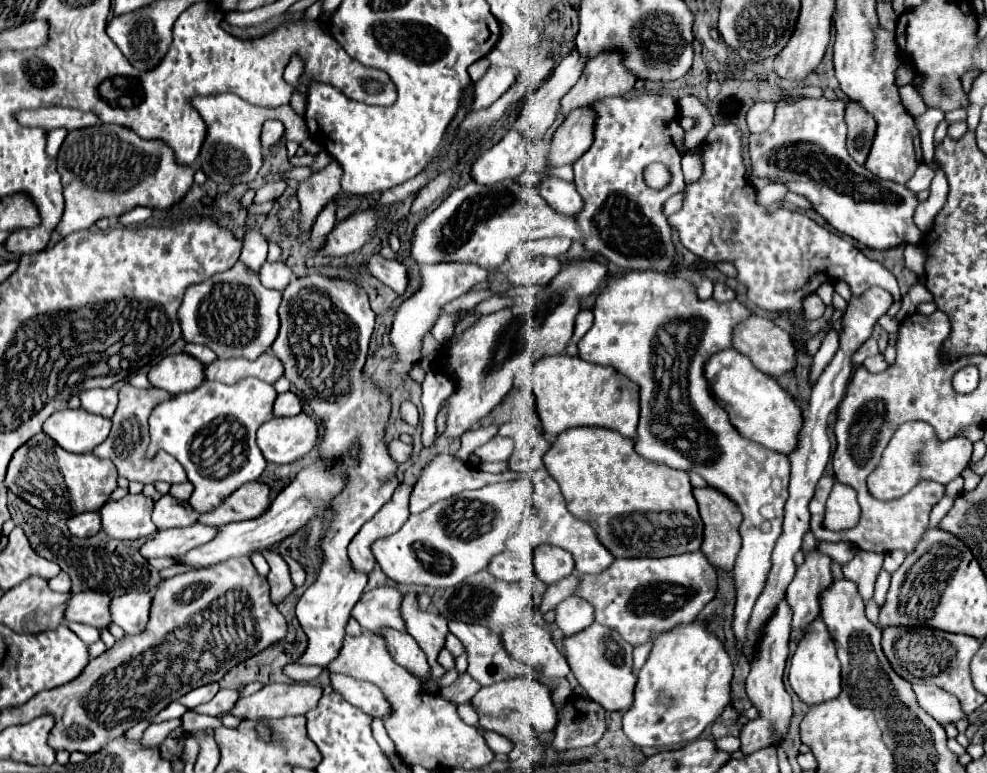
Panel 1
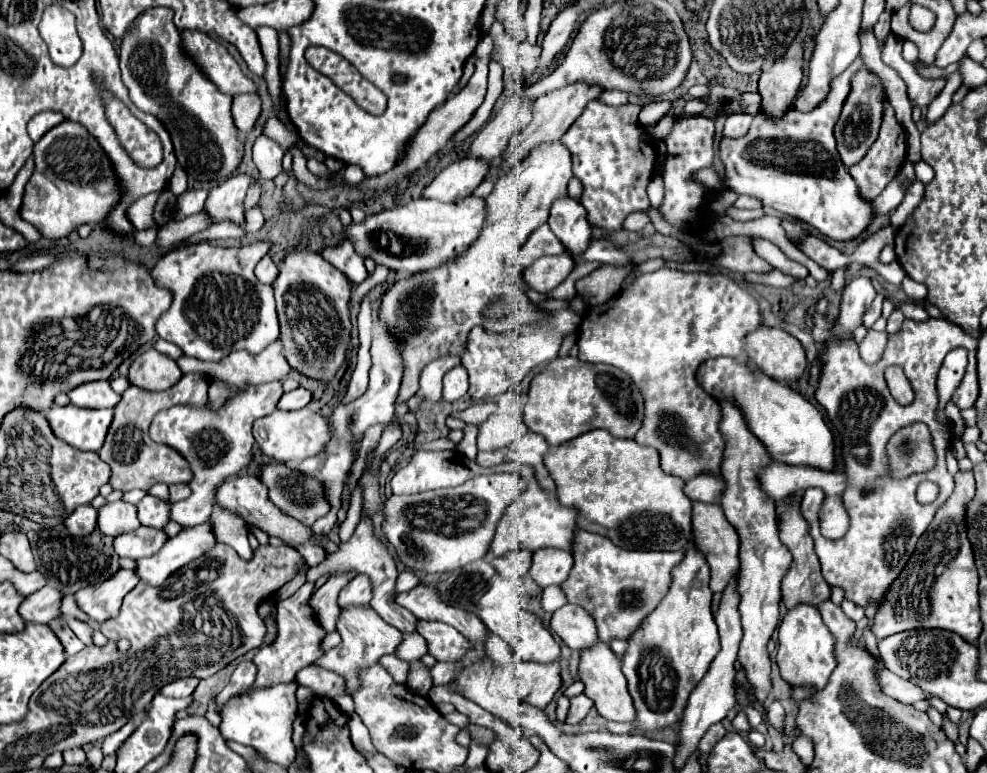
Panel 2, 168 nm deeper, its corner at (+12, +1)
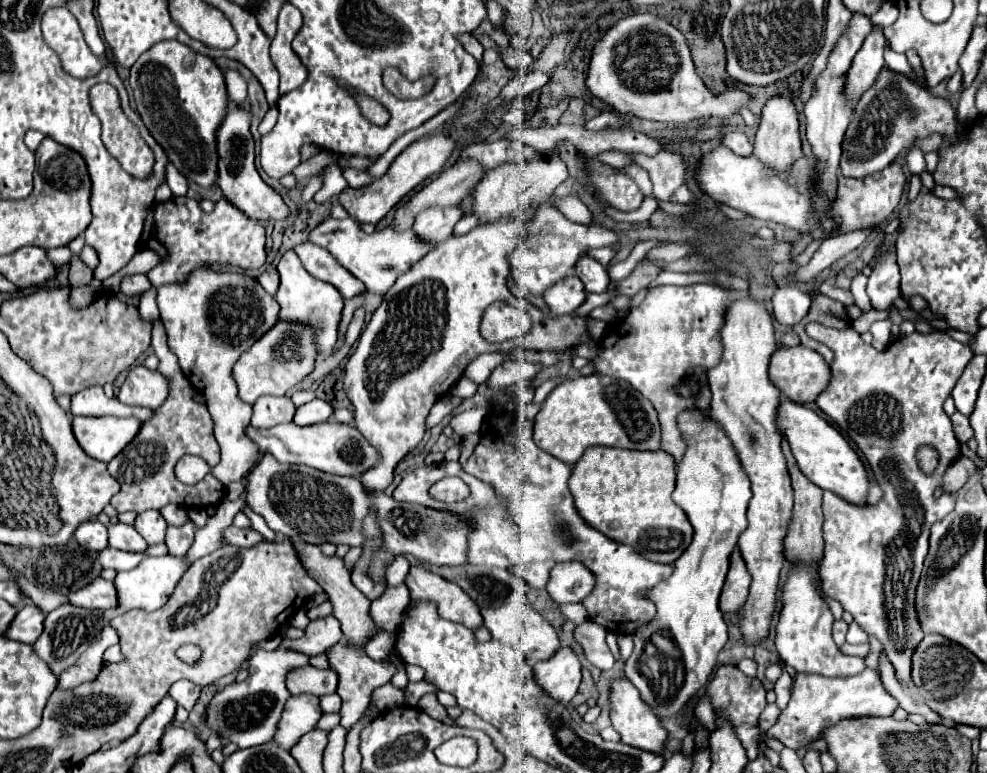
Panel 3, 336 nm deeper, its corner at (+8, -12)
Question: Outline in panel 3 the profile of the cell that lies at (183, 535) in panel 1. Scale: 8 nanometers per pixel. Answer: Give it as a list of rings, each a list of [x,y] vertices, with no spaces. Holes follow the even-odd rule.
[[[106,547],[100,553],[100,563],[102,563],[102,567],[110,567],[116,571],[128,571],[128,569],[136,567],[144,557],[146,557],[146,553],[130,553],[130,551]]]

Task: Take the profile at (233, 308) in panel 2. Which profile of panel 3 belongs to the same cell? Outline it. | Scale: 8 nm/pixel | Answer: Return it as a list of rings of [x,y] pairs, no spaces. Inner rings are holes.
[[[200,267],[200,271],[192,271],[188,275],[188,283],[166,283],[164,287],[158,287],[158,309],[160,319],[168,333],[168,347],[178,357],[180,367],[190,381],[190,385],[206,397],[206,407],[214,421],[214,437],[220,445],[222,459],[212,469],[212,475],[222,481],[224,487],[232,481],[242,481],[252,467],[258,461],[258,445],[246,435],[246,427],[250,425],[252,417],[252,405],[238,399],[238,389],[232,379],[232,367],[240,359],[240,355],[260,339],[260,335],[266,335],[268,329],[272,329],[280,319],[280,305],[272,295],[268,295],[258,279],[248,277],[244,273],[230,273],[230,271],[214,271],[212,267]]]

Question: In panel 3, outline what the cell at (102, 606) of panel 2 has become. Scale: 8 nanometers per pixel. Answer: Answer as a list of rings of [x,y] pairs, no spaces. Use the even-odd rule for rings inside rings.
[[[102,577],[94,579],[88,587],[70,593],[70,603],[84,609],[100,609],[106,611],[108,607],[116,607],[116,585]]]

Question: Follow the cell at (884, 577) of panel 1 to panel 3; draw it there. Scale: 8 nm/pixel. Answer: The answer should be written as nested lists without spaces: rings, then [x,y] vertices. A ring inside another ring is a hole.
[[[792,567],[790,577],[784,583],[784,607],[780,611],[780,621],[776,625],[776,651],[780,659],[804,675],[824,675],[824,677],[852,677],[866,669],[864,657],[844,655],[832,641],[834,617],[826,601],[816,591],[816,573],[812,567]]]

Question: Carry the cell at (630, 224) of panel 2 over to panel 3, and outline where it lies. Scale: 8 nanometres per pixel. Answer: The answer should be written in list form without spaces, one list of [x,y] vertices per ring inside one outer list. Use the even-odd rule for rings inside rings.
[[[601,247],[594,250],[591,250],[590,253],[588,253],[591,257],[594,259],[598,259],[602,265],[606,265],[608,261],[611,261],[611,259],[614,257],[615,253],[612,249],[612,247]]]

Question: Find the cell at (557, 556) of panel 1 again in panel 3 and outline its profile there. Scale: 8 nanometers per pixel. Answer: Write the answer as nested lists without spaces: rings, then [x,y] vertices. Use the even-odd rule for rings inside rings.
[[[578,561],[556,563],[546,583],[546,591],[556,603],[580,603],[592,587],[594,575]]]

